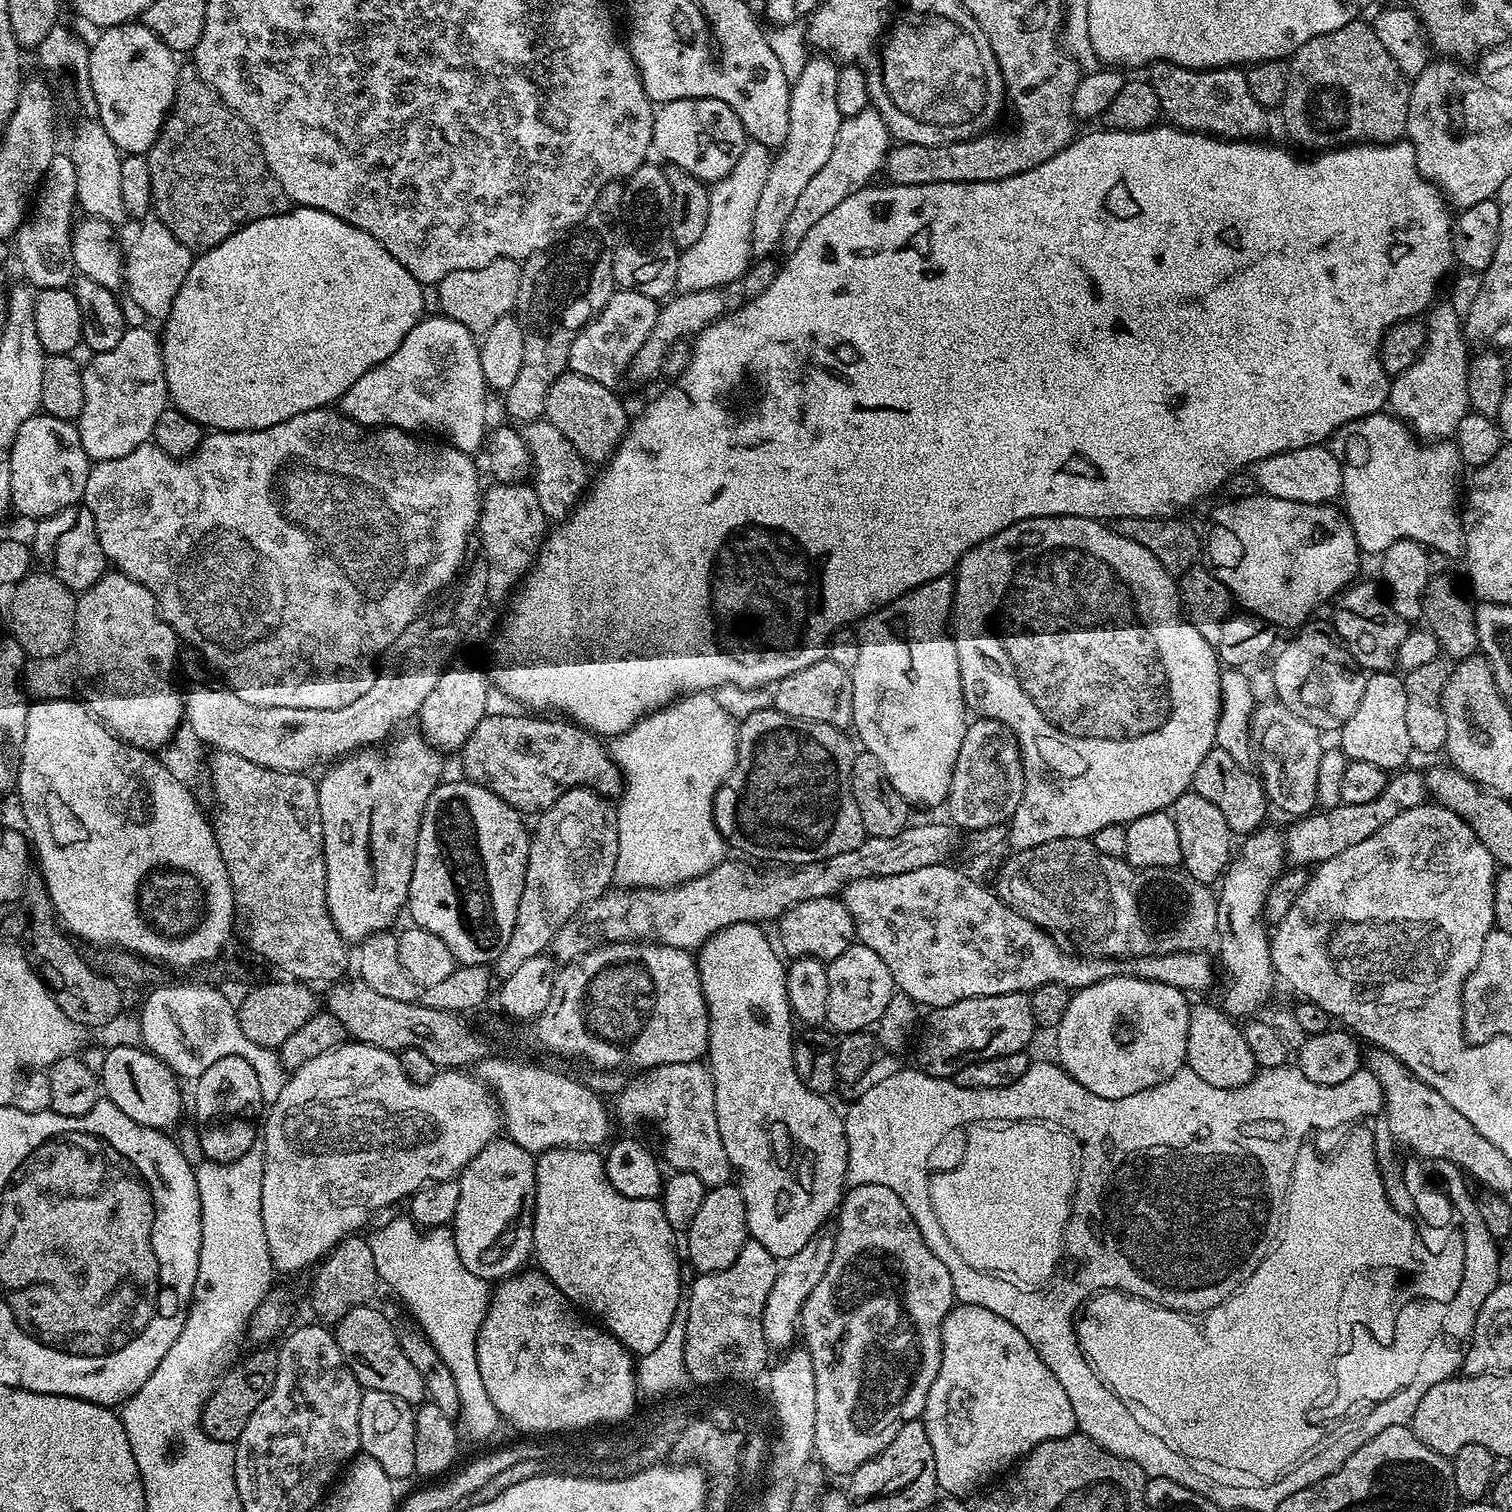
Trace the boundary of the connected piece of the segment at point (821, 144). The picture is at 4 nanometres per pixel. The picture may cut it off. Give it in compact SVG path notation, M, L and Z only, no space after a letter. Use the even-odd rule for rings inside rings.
M824 54L813 55L802 66L802 74L791 81L790 87L790 130L783 137L780 153L775 153L762 194L750 214L752 220L752 256L768 258L780 246L782 230L790 219L794 205L802 195L802 189L822 170L834 150L834 138L838 138L841 114L838 110L838 74L840 68L835 59Z

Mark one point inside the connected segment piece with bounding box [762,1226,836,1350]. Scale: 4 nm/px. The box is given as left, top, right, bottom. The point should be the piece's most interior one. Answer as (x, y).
(796, 1277)

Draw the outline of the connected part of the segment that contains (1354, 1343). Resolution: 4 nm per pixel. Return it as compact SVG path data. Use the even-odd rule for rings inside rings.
M1051 1059L1040 1060L1029 1063L1026 1074L1018 1078L1018 1082L1010 1082L1010 1086L998 1086L997 1088L967 1088L958 1086L955 1079L942 1076L928 1076L921 1072L919 1067L901 1067L898 1074L890 1074L883 1082L878 1082L871 1090L859 1093L856 1101L849 1106L848 1112L843 1113L844 1129L846 1130L846 1146L848 1147L848 1180L853 1185L877 1184L887 1186L894 1190L898 1198L902 1198L902 1206L910 1210L910 1218L918 1226L922 1234L922 1242L930 1246L930 1250L950 1270L950 1278L954 1286L956 1300L961 1304L970 1306L982 1306L990 1310L990 1314L998 1314L998 1318L1006 1318L1014 1330L1022 1330L1026 1342L1034 1346L1034 1350L1050 1366L1054 1378L1062 1382L1062 1390L1066 1390L1066 1398L1070 1398L1070 1406L1074 1406L1074 1418L1079 1431L1089 1436L1098 1446L1134 1462L1141 1468L1145 1477L1166 1478L1170 1482L1178 1482L1195 1492L1206 1482L1206 1470L1203 1467L1195 1468L1184 1456L1192 1460L1206 1460L1210 1464L1217 1464L1220 1468L1230 1468L1229 1471L1239 1474L1242 1472L1255 1472L1256 1476L1277 1476L1284 1472L1288 1464L1301 1460L1304 1452L1313 1449L1313 1443L1320 1436L1330 1431L1334 1426L1333 1417L1336 1412L1343 1409L1351 1400L1360 1399L1362 1396L1369 1398L1388 1398L1391 1394L1400 1390L1400 1396L1388 1398L1388 1404L1380 1404L1356 1432L1348 1432L1348 1436L1340 1436L1328 1452L1320 1452L1320 1456L1312 1456L1308 1464L1300 1464L1296 1468L1294 1478L1298 1484L1294 1486L1314 1486L1322 1482L1334 1470L1358 1450L1358 1446L1366 1446L1374 1434L1382 1434L1390 1426L1399 1424L1407 1425L1412 1419L1414 1410L1418 1410L1418 1402L1422 1402L1422 1394L1430 1390L1430 1386L1438 1386L1438 1382L1450 1380L1457 1375L1464 1366L1464 1350L1468 1339L1472 1337L1474 1322L1478 1318L1478 1310L1482 1310L1482 1302L1502 1282L1500 1276L1500 1248L1501 1245L1486 1230L1486 1222L1482 1222L1482 1214L1478 1214L1476 1197L1470 1191L1462 1178L1450 1174L1448 1182L1452 1185L1452 1196L1456 1198L1456 1204L1464 1208L1464 1220L1466 1222L1466 1235L1468 1236L1468 1264L1464 1267L1464 1285L1460 1288L1460 1296L1456 1296L1456 1304L1452 1304L1452 1312L1448 1312L1448 1320L1444 1320L1444 1328L1448 1328L1448 1336L1444 1340L1436 1340L1428 1352L1424 1352L1425 1345L1429 1344L1438 1333L1442 1309L1449 1296L1457 1287L1458 1274L1461 1268L1461 1242L1459 1238L1453 1238L1448 1248L1446 1258L1433 1258L1424 1252L1420 1245L1420 1232L1407 1215L1399 1213L1387 1200L1386 1190L1383 1189L1383 1180L1380 1176L1374 1176L1363 1167L1360 1157L1360 1146L1350 1146L1345 1152L1337 1156L1319 1156L1312 1148L1300 1148L1304 1139L1317 1128L1320 1132L1328 1132L1339 1124L1348 1124L1351 1120L1360 1120L1363 1116L1375 1117L1384 1107L1384 1091L1369 1072L1367 1067L1362 1066L1346 1082L1334 1086L1322 1086L1318 1082L1310 1082L1306 1074L1302 1074L1295 1066L1282 1068L1260 1068L1250 1082L1246 1082L1237 1088L1219 1088L1210 1086L1210 1082L1202 1082L1198 1074L1190 1067L1182 1067L1176 1071L1166 1082L1158 1086L1150 1086L1150 1090L1138 1090L1138 1094L1130 1094L1130 1098L1098 1098L1098 1094L1090 1094L1082 1082L1070 1078L1066 1070L1059 1063ZM980 1116L999 1117L1052 1117L1061 1119L1063 1124L1068 1124L1076 1136L1084 1136L1088 1140L1087 1149L1080 1160L1080 1166L1074 1166L1076 1170L1070 1170L1066 1174L1064 1170L1064 1158L1068 1152L1052 1152L1050 1150L1038 1150L1038 1144L1028 1142L1012 1142L1008 1136L1008 1146L1000 1146L1000 1138L996 1132L994 1148L982 1146L982 1144L971 1144L978 1142L974 1138L966 1138L962 1144L964 1154L962 1160L954 1168L948 1168L945 1172L936 1172L932 1181L928 1184L928 1159L932 1151L943 1142L944 1136L952 1131L963 1129L960 1120L969 1120L971 1124L980 1124ZM1252 1240L1264 1240L1264 1252L1260 1252L1260 1260L1248 1268L1248 1276L1240 1280L1240 1284L1232 1284L1232 1292L1224 1296L1224 1270L1228 1270L1228 1252L1232 1252L1232 1244L1252 1244ZM1064 1257L1064 1277L1054 1277L1052 1285L1044 1288L1041 1292L1032 1292L1035 1288L1044 1285L1055 1272ZM1095 1292L1099 1292L1092 1301L1084 1308L1076 1328L1072 1325L1072 1319L1080 1308L1083 1300L1091 1298ZM1096 1372L1121 1396L1140 1408L1145 1408L1152 1416L1157 1416L1164 1423L1172 1444L1180 1452L1175 1452L1162 1437L1156 1432L1140 1425L1140 1420L1096 1377Z

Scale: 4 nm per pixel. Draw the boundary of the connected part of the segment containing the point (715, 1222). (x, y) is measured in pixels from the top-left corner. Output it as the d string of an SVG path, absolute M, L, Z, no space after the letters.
M729 1182L719 1184L717 1188L708 1188L702 1198L702 1206L690 1222L686 1233L688 1239L688 1260L697 1269L697 1273L726 1270L742 1254L742 1246L750 1237L746 1222L746 1202L739 1187Z

